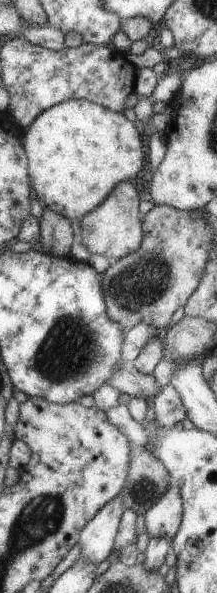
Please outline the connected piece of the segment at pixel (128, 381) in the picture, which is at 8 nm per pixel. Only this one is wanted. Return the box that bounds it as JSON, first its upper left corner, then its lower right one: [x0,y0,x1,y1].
[106,365,161,403]

